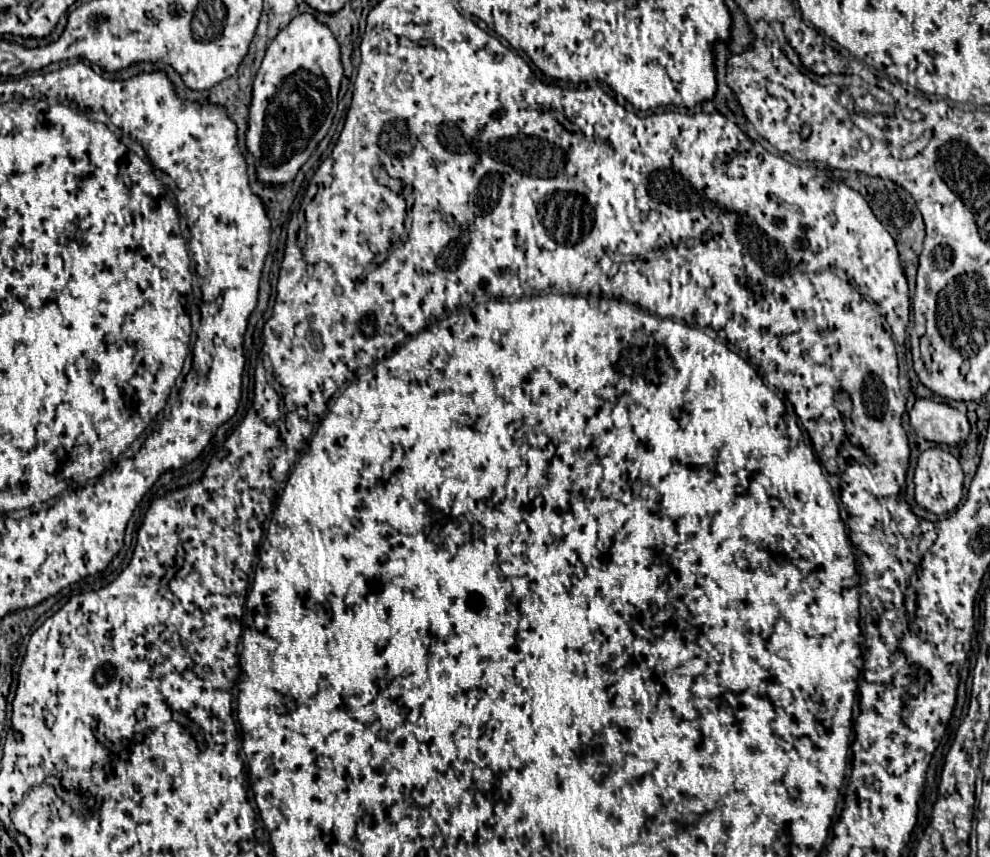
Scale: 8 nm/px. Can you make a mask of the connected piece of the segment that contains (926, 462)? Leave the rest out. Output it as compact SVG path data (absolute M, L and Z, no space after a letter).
M936 445L920 454L918 466L914 472L914 484L916 484L916 502L922 508L934 514L952 512L962 500L962 482L964 482L964 474L962 474L960 462L950 452Z

